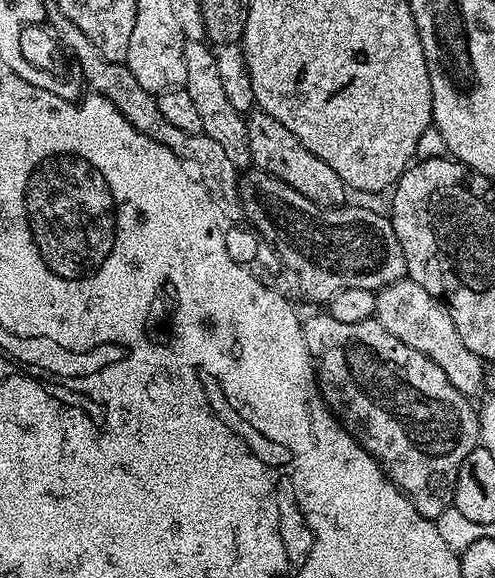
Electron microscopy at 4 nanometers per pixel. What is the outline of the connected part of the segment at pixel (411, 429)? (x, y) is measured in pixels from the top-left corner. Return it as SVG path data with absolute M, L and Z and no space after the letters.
M323 313L323 315L311 315L308 319L306 316L302 320L302 324L305 345L309 349L311 359L315 362L319 391L323 394L323 400L327 402L332 413L335 414L335 418L378 461L380 467L387 472L388 479L392 479L408 495L411 504L417 509L417 513L434 521L441 513L445 513L447 507L452 506L455 498L455 475L461 469L461 461L465 461L465 457L469 457L469 453L479 443L479 416L472 400L455 388L453 381L449 381L449 377L441 369L441 365L429 361L429 357L425 357L425 353L417 353L417 349L405 345L405 341L397 341L397 337L393 337L393 333L389 333L389 329L382 327L376 318L357 321L353 325L349 325L345 321L337 321L330 313Z

